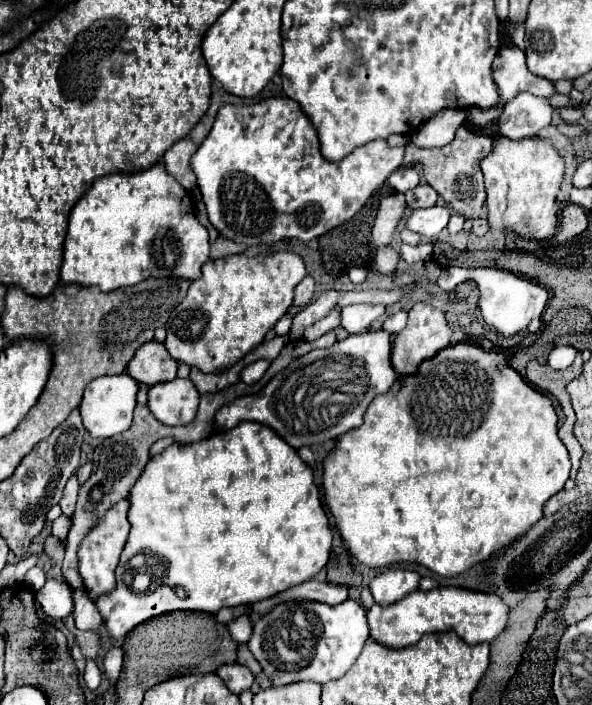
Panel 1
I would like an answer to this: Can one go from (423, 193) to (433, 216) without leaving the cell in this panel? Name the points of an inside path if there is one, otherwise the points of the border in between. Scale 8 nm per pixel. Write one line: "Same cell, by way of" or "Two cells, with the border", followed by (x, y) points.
Two cells, with the border (408, 210), (433, 207), (434, 205), (437, 205), (439, 202)

